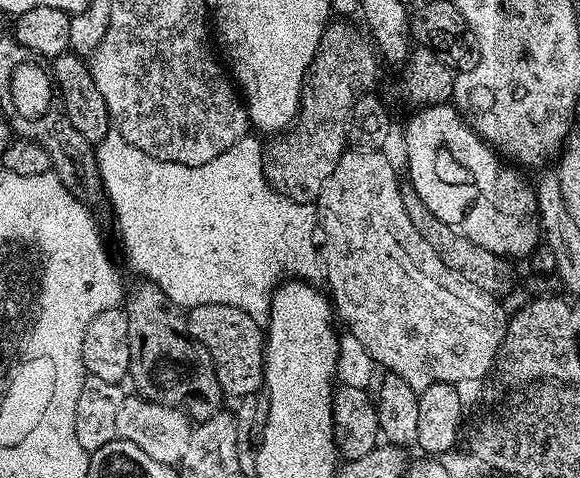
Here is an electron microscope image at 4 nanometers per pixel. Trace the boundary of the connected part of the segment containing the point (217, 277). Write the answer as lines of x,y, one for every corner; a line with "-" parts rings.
113,130
96,145
96,155
104,196
110,199
110,204
114,207
114,216
118,219
119,230
130,232
130,264
142,275
142,278
145,278
149,283
156,284
159,291
166,293
170,303
179,309
189,310
205,304
227,304
236,310
244,310
244,314
248,314
248,318
252,318
260,325
265,325
270,314
270,293
274,291
280,280
278,271
285,264
298,264
301,262
302,256
313,254
314,232
316,236
318,217
314,204
297,204
295,200
289,200
286,196
279,194
275,188
270,187
269,182
266,181
266,175
262,172
263,145
258,145
252,136
250,134
243,136
227,152
212,158
212,162
204,162
200,166
184,166
152,158
148,154
144,154
144,150
124,142
120,133

